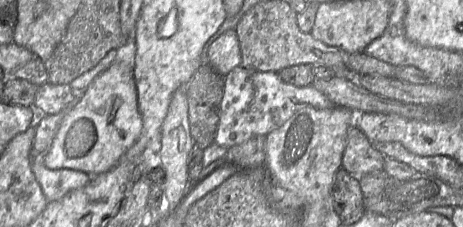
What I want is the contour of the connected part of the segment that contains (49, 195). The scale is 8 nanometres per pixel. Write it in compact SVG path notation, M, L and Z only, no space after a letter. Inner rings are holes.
M34 154L31 168L48 202L61 199L68 192L83 187L92 175L74 169L49 169L44 164L44 154Z

